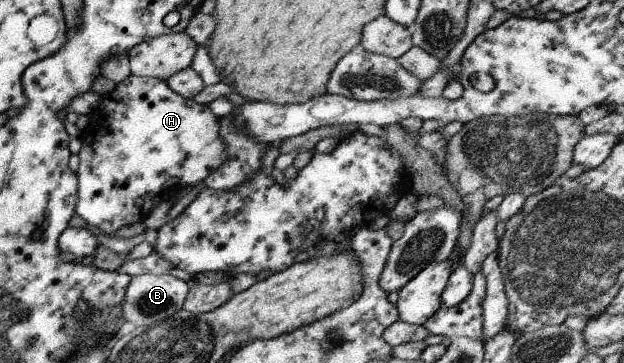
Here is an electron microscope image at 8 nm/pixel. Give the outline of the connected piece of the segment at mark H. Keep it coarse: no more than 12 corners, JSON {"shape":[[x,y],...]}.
{"shape":[[131,74],[82,129],[76,213],[141,223],[227,153],[209,106]]}

